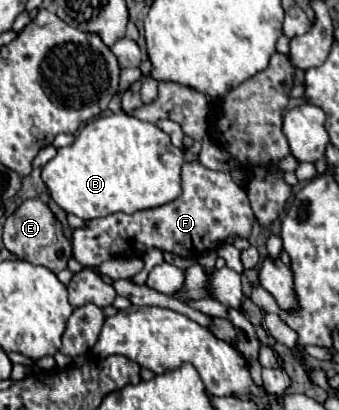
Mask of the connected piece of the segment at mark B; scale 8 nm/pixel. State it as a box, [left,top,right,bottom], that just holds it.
[42,112,184,220]

